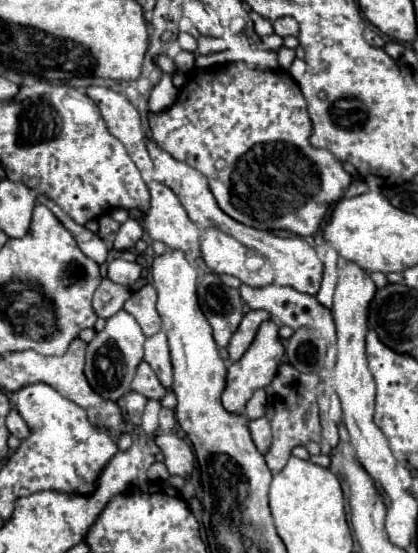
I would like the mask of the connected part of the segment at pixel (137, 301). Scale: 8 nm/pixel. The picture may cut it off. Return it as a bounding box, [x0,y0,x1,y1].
[124,286,162,338]

